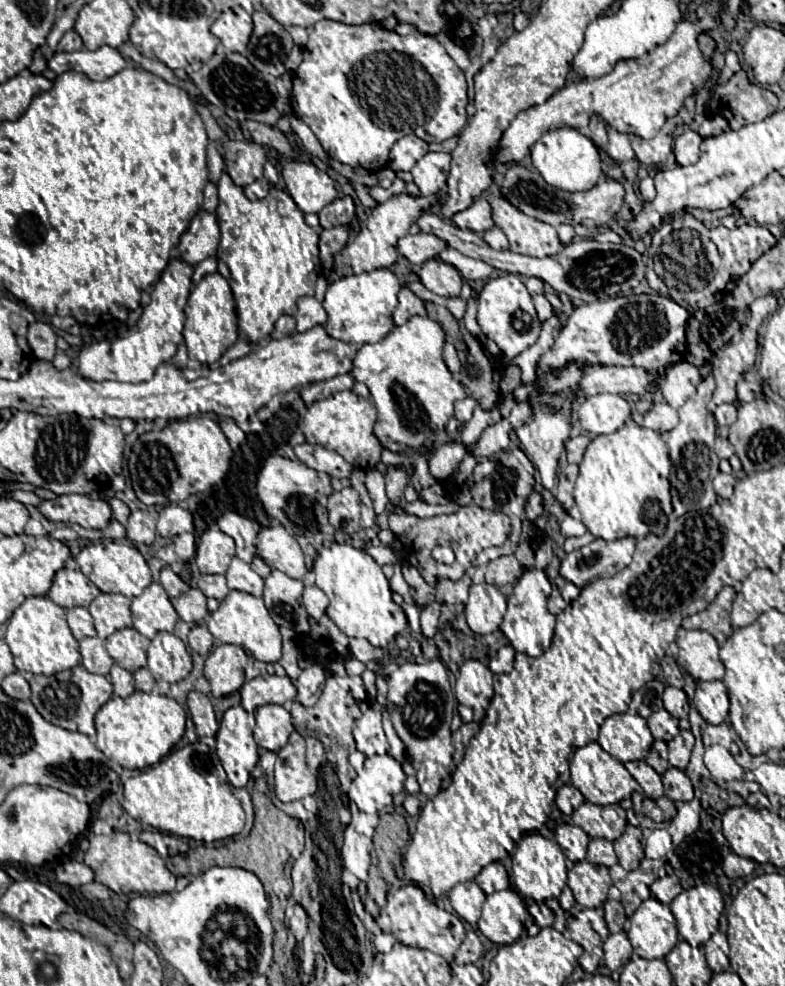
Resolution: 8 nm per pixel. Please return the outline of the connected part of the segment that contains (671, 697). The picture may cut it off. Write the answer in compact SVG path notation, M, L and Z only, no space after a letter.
M666 687L664 691L664 709L676 717L676 719L686 719L688 717L688 697L682 689L676 689L676 687Z

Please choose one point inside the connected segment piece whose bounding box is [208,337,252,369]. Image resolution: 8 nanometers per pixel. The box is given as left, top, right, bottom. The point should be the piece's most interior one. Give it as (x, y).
(241, 347)

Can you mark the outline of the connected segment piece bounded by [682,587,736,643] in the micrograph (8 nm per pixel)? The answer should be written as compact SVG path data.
M724 587L716 599L710 603L710 607L702 613L696 613L692 617L686 617L682 621L684 629L702 629L708 631L716 637L718 643L726 641L732 635L732 625L730 625L730 609L734 601L736 591L732 587Z

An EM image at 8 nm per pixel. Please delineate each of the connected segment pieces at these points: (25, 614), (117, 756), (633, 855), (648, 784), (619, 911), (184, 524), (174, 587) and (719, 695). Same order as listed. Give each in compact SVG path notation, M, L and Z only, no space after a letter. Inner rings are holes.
M28 597L14 611L6 629L6 643L14 655L14 665L18 671L30 671L34 675L56 675L80 663L78 641L66 623L66 611L48 597Z
M134 691L124 699L114 695L94 715L94 727L98 733L96 747L124 769L146 769L170 753L170 749L184 735L184 725L186 715L182 707L166 695L144 691Z
M626 825L624 833L614 841L614 849L616 849L616 855L618 855L618 861L620 865L626 869L626 871L632 871L640 865L640 861L644 859L644 851L642 851L642 831L640 827L634 827L634 825Z
M628 761L626 769L638 781L638 785L642 787L646 797L656 801L656 799L660 799L664 795L664 787L662 787L660 775L646 761Z
M608 899L604 903L604 911L606 911L606 923L608 923L610 933L618 933L626 927L626 913L624 913L624 907L620 901Z
M170 503L166 505L162 511L160 511L160 517L158 517L158 523L156 523L156 529L158 533L164 537L164 539L172 539L180 533L186 533L186 531L194 531L194 525L192 525L192 515L188 509L182 509L180 505L176 503Z
M164 565L160 569L160 585L166 589L166 593L170 597L178 597L180 593L186 593L190 589L190 585L184 583L168 565Z
M722 681L696 683L694 705L698 713L712 725L720 725L728 717L728 689Z

